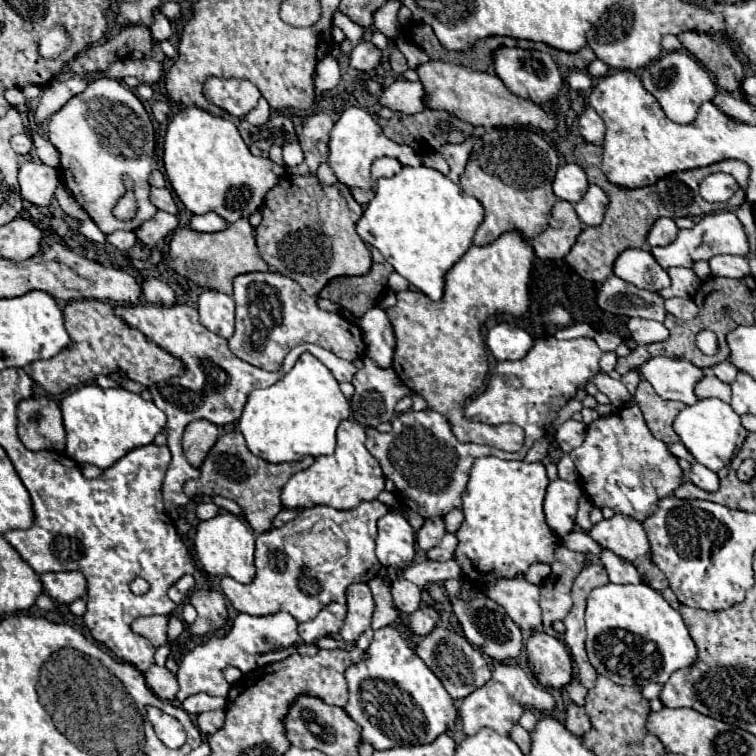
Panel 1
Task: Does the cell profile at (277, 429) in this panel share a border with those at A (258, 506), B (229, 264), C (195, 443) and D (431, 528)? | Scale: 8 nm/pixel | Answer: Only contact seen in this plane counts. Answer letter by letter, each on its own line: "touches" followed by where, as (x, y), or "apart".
A: touches (265, 459)
B: apart
C: apart
D: apart

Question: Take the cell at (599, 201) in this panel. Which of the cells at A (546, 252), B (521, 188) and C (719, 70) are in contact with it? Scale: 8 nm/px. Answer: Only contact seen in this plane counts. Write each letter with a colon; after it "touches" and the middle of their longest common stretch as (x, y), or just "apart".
A: touches (578, 216)
B: apart
C: apart

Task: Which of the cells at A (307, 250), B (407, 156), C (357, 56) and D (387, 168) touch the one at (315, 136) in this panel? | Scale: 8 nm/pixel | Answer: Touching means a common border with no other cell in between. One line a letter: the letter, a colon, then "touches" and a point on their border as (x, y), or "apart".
A: touches (301, 174)
B: touches (328, 139)
C: apart
D: apart

